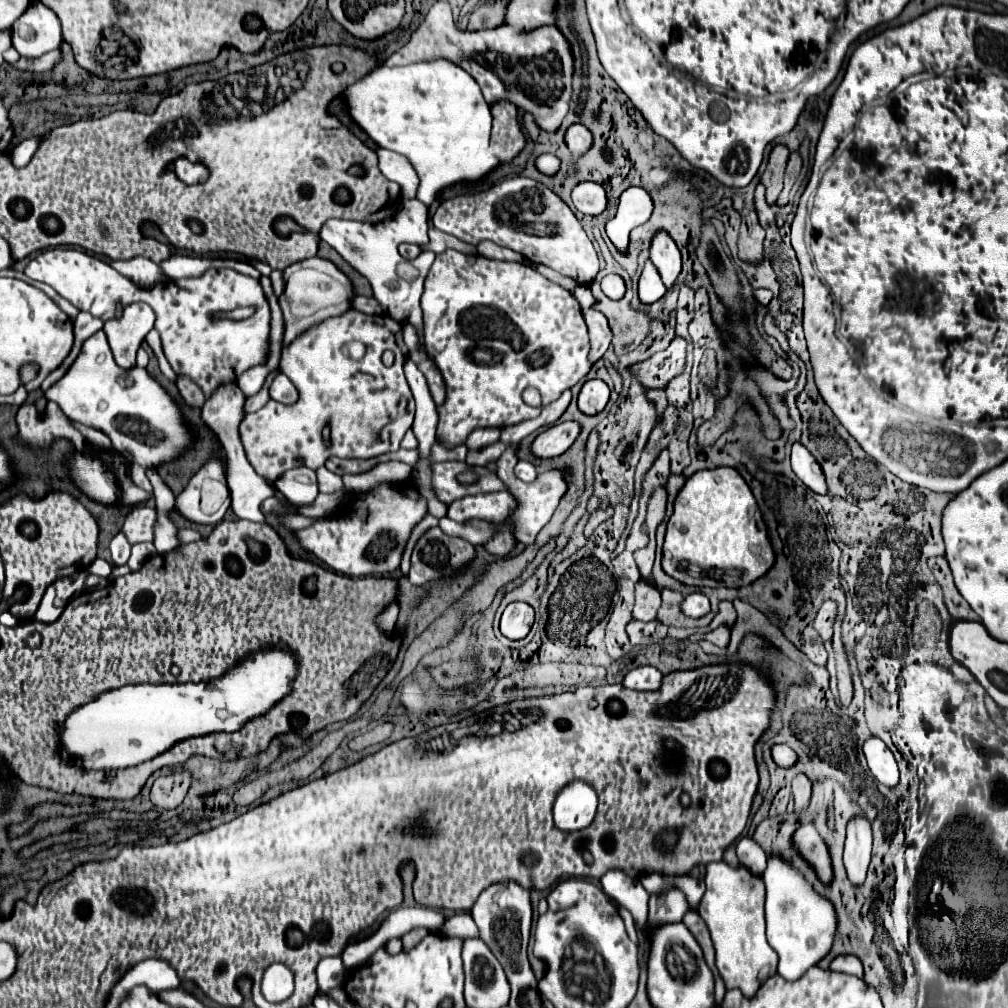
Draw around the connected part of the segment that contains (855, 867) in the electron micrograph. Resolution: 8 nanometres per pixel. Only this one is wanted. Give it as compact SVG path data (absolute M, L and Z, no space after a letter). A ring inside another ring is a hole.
M854 818L848 824L846 848L844 848L844 868L852 886L860 886L866 880L872 850L872 830L866 818Z

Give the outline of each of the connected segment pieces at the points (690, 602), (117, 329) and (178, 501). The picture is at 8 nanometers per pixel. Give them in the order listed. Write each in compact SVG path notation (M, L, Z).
M694 592L694 594L686 596L686 600L682 602L682 612L686 616L700 618L700 616L710 612L710 602L708 602L708 598L702 592Z
M136 302L124 308L120 320L112 318L104 322L104 334L110 342L114 360L122 368L132 368L136 364L136 350L140 348L146 334L154 328L154 312L148 304Z
M210 460L175 499L174 509L194 524L218 524L230 508L226 476L220 460Z

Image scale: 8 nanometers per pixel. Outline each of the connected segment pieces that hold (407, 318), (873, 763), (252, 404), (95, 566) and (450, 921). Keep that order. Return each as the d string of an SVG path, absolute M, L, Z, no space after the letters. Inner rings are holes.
M412 198L402 200L398 210L382 222L356 222L356 220L326 220L320 228L320 240L330 244L348 264L352 264L368 282L372 284L374 298L382 306L386 316L392 316L394 320L400 320L402 324L412 324L416 328L418 340L420 340L420 352L424 352L424 336L422 336L422 308L420 308L420 296L422 296L422 284L424 278L434 262L434 252L426 248L428 244L428 208ZM398 244L418 244L422 252L412 260L406 260L398 254ZM400 264L414 264L414 278L408 280L402 276Z
M872 736L864 744L864 754L866 754L872 776L880 784L884 784L888 788L894 788L898 784L898 780L900 780L900 772L898 772L896 760L894 760L892 752L888 750L888 746L880 738Z
M276 370L272 376L268 376L268 380L264 382L264 388L262 388L256 396L250 396L250 398L246 400L246 406L244 406L246 412L250 412L250 410L260 410L260 408L270 400L270 396L268 396L268 388L270 388L270 384L272 384L272 380L276 378L278 372L280 372L280 370Z
M96 558L96 560L88 566L88 572L96 574L96 576L102 576L102 578L108 578L108 576L110 576L110 572L112 572L112 566L110 566L106 560Z
M464 912L464 914L454 914L452 918L446 918L444 928L440 928L434 934L442 934L448 938L464 938L464 936L468 938L468 936L478 936L478 928L476 928L472 916L468 912Z

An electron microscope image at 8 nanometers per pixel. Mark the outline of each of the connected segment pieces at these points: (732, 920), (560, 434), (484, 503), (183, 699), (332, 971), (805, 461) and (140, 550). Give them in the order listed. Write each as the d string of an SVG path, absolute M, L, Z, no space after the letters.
M724 860L710 862L706 866L706 892L700 900L698 914L710 928L716 948L716 968L722 976L726 990L740 988L748 998L776 974L778 954L766 942L766 918L764 918L764 882L760 876L750 874L748 868L730 868Z
M562 422L544 430L530 446L536 458L554 458L564 454L572 442L578 438L580 426L576 422Z
M493 492L480 496L464 496L454 500L448 506L448 516L456 522L464 522L470 518L484 518L494 524L502 524L508 520L508 512L516 506L514 498L508 492Z
M268 648L250 654L236 668L212 682L134 684L104 692L66 718L60 730L60 754L64 760L76 758L86 770L116 770L150 760L184 738L218 730L236 732L292 692L296 670L296 658L288 650Z
M334 956L334 958L322 958L318 968L316 968L316 974L318 974L318 986L322 992L328 992L336 986L340 986L344 980L346 980L346 966L342 962L340 956Z
M800 442L792 446L792 470L800 478L800 482L814 494L828 494L828 484L820 464Z
M139 543L131 548L131 556L127 565L130 570L138 570L150 556L157 554L153 543Z

